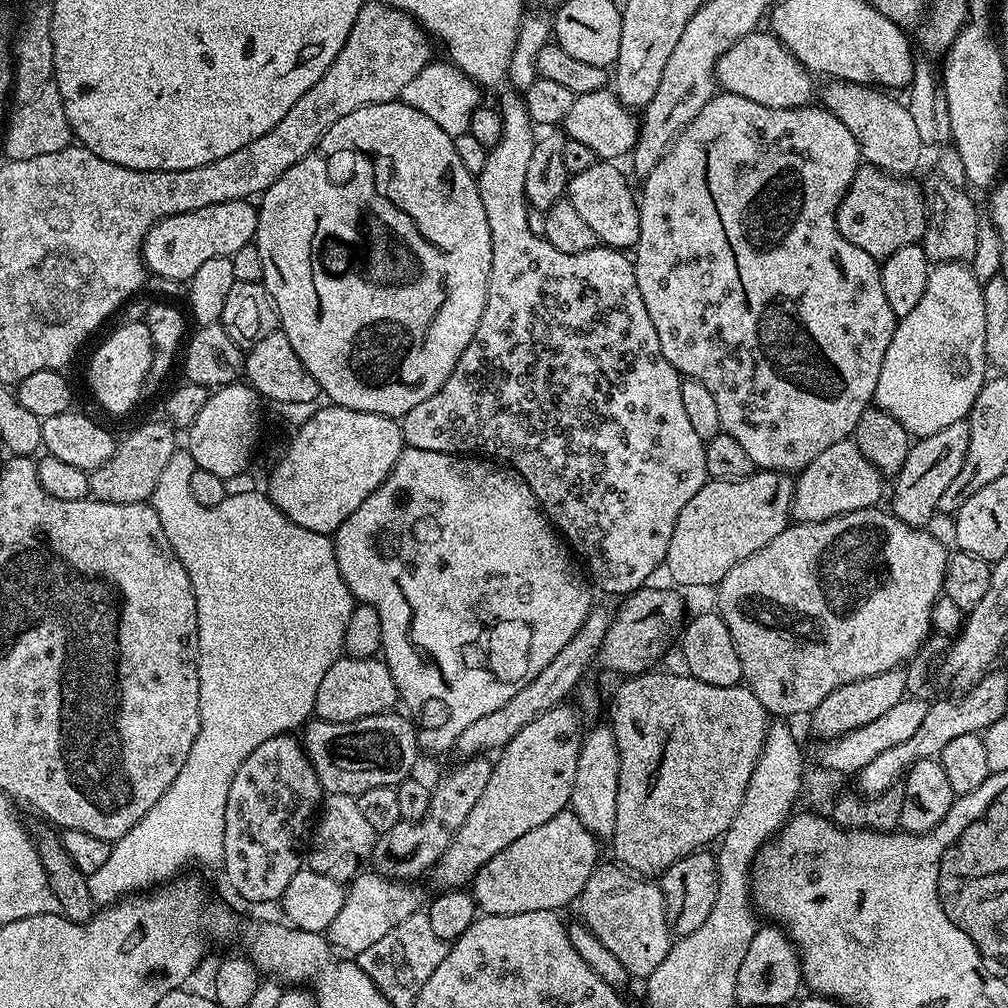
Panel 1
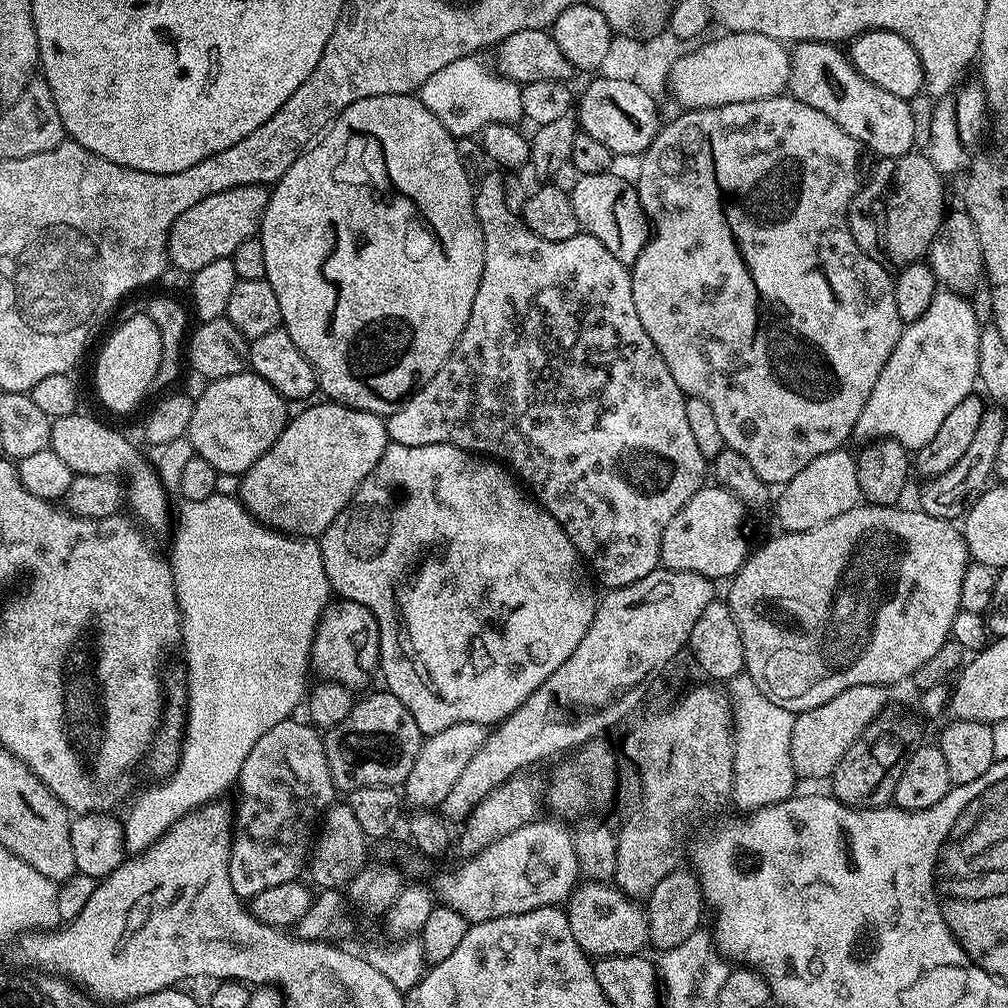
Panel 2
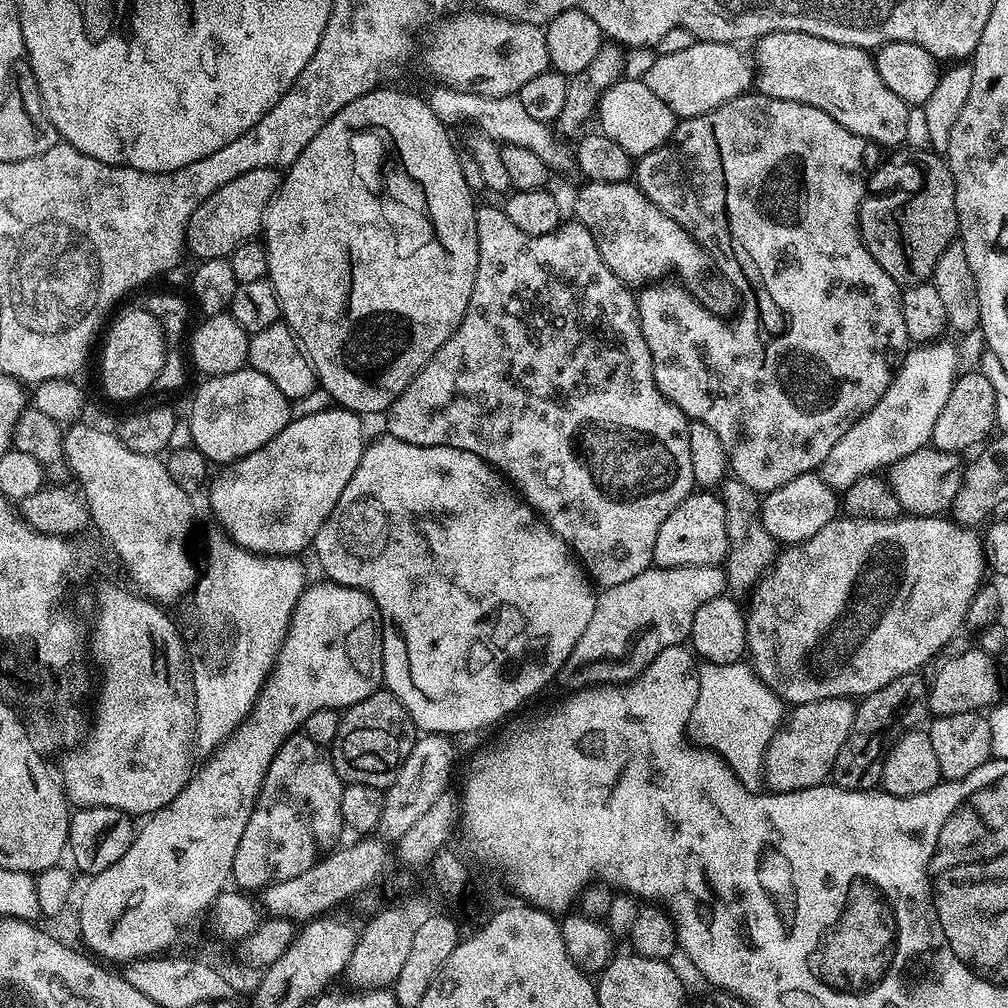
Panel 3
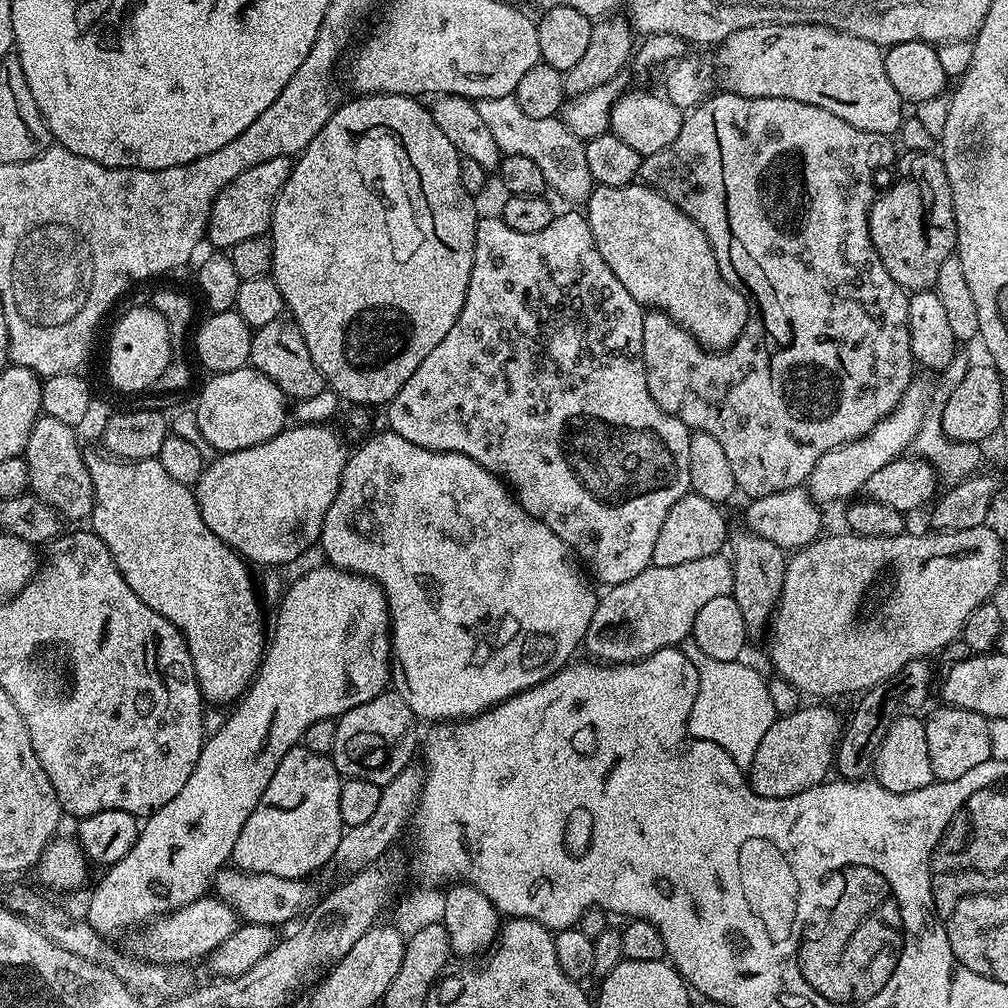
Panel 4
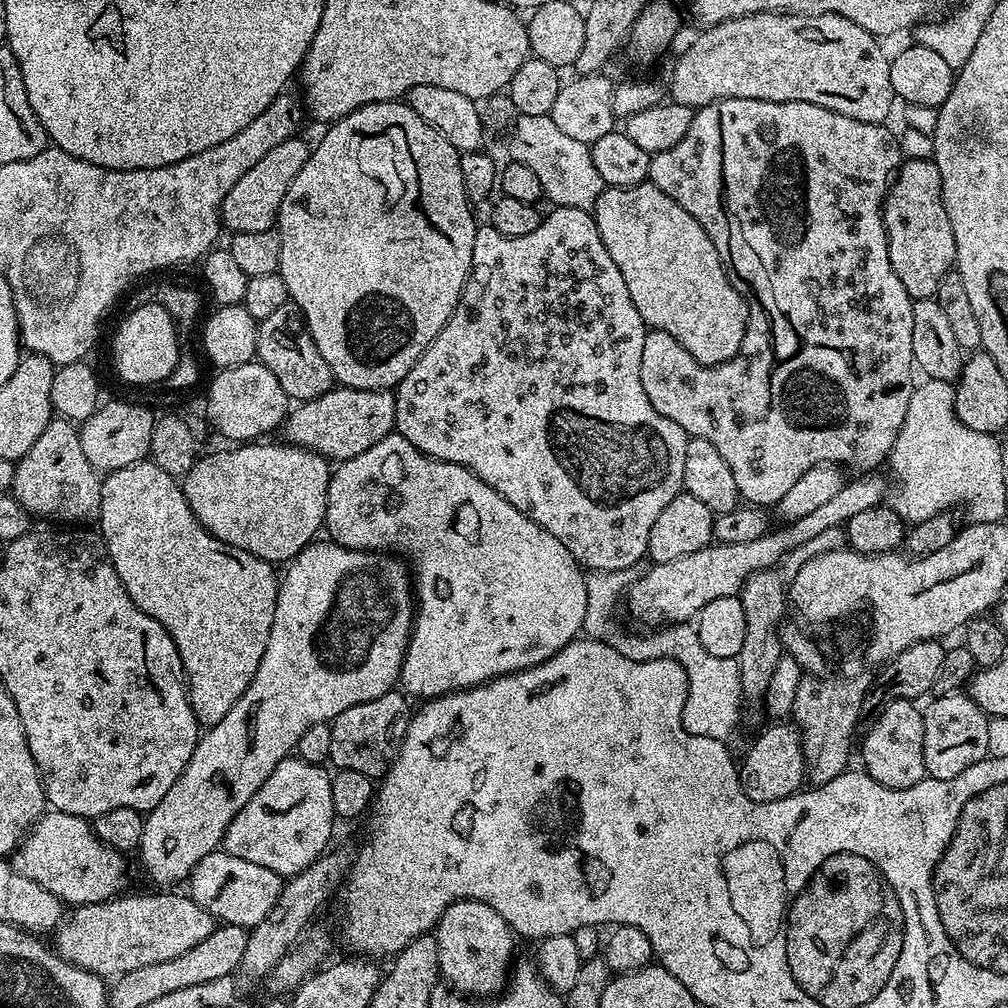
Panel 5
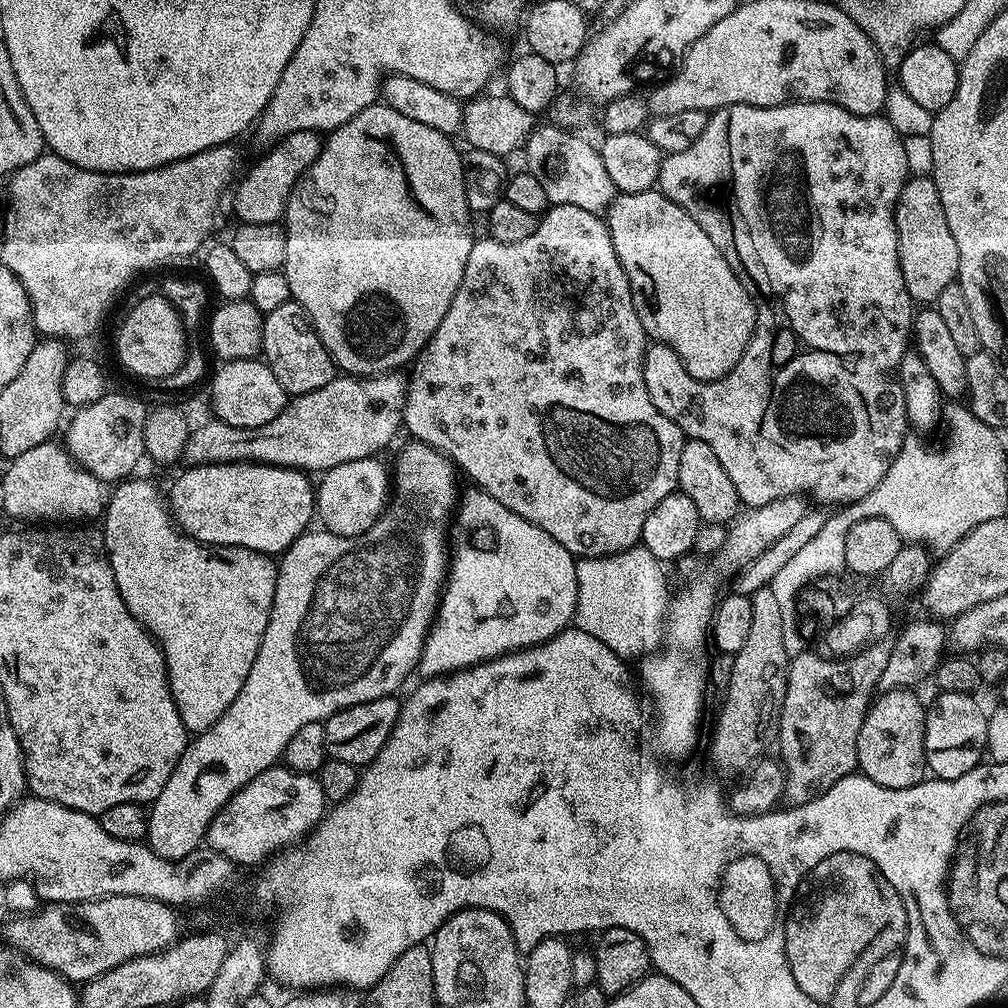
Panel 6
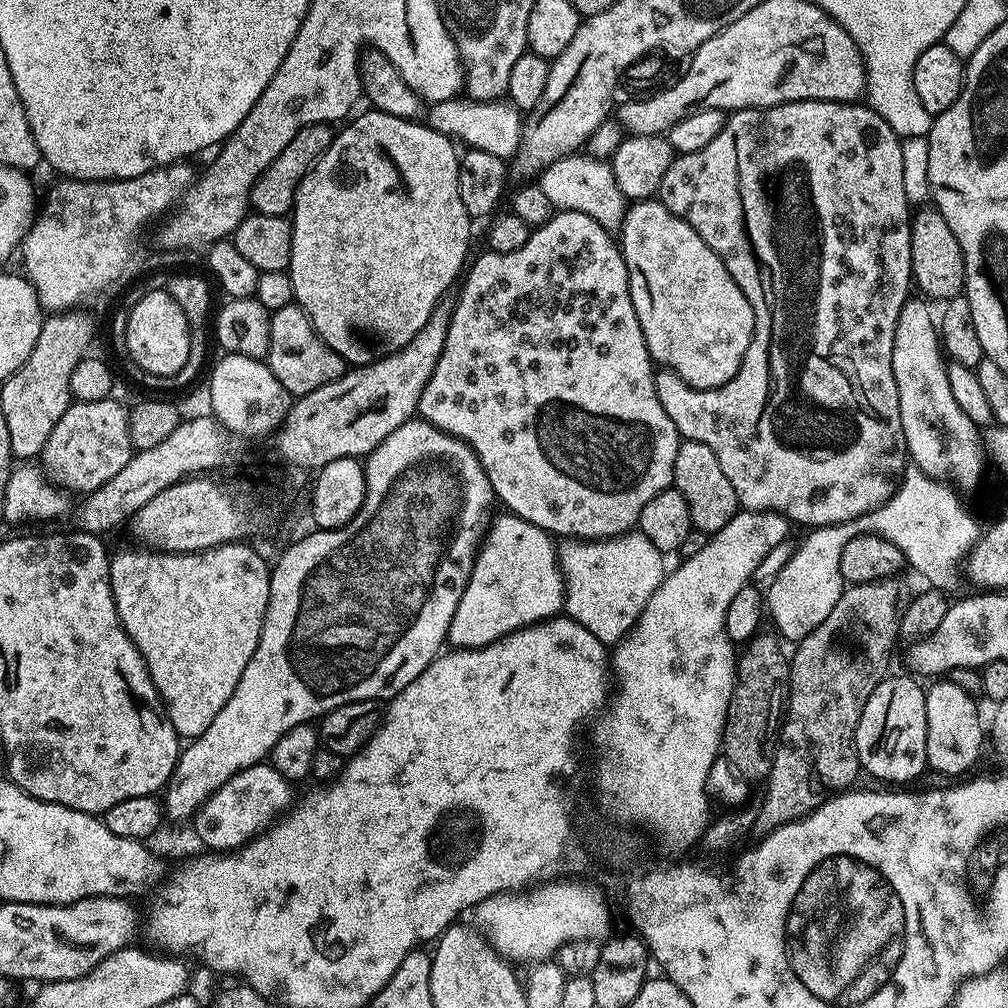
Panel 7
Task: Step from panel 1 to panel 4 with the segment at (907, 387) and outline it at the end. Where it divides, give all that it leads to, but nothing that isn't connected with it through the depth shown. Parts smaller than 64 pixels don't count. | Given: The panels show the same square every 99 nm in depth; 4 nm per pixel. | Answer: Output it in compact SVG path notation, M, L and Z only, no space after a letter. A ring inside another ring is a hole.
M914 382L906 390L898 407L885 420L878 421L866 435L850 440L846 444L839 444L834 450L822 454L822 458L818 458L814 470L810 470L808 475L806 481L808 495L821 506L832 504L835 500L847 501L855 497L875 471L882 470L882 466L909 451L912 439L918 434L918 426L924 417L926 405L929 403L927 400L927 386Z

